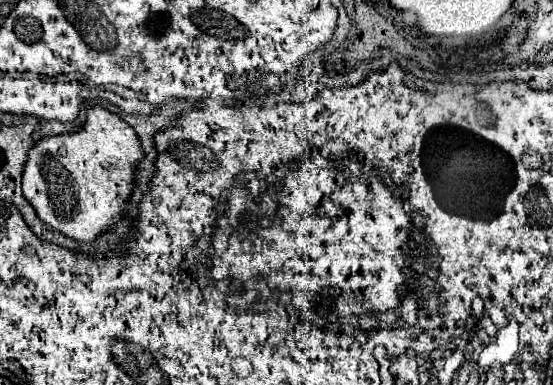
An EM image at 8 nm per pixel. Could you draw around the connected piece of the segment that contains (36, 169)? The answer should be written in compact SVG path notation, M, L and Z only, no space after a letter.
M94 106L88 110L86 126L80 132L44 138L34 146L24 168L22 192L40 222L74 242L92 244L98 236L112 232L112 224L124 218L136 190L138 164L144 158L146 154L132 126Z

